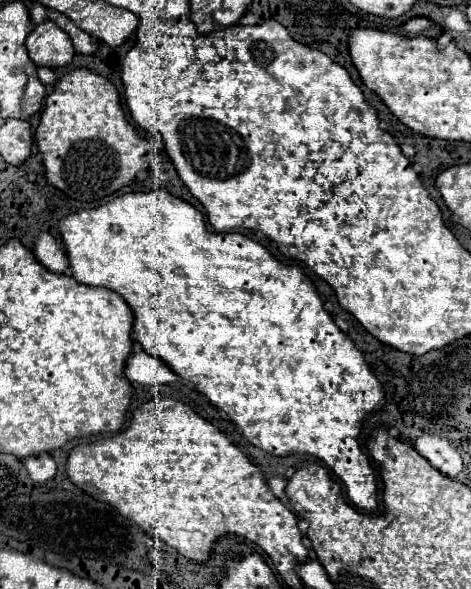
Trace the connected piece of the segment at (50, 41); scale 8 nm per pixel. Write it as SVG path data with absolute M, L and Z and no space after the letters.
M51 20L37 24L29 32L25 44L27 44L27 52L29 52L31 60L37 66L63 68L65 64L71 62L71 58L75 54L75 48L73 48L67 32L57 28L55 22L51 22Z

